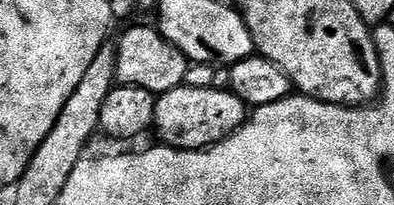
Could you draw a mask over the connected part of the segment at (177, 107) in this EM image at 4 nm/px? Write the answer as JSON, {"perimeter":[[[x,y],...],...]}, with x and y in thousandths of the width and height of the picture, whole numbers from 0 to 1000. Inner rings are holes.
{"perimeter":[[[467,405],[439,444],[401,459],[388,649],[426,727],[520,727],[591,663],[629,566],[632,522],[596,454],[574,434],[510,444]]]}

